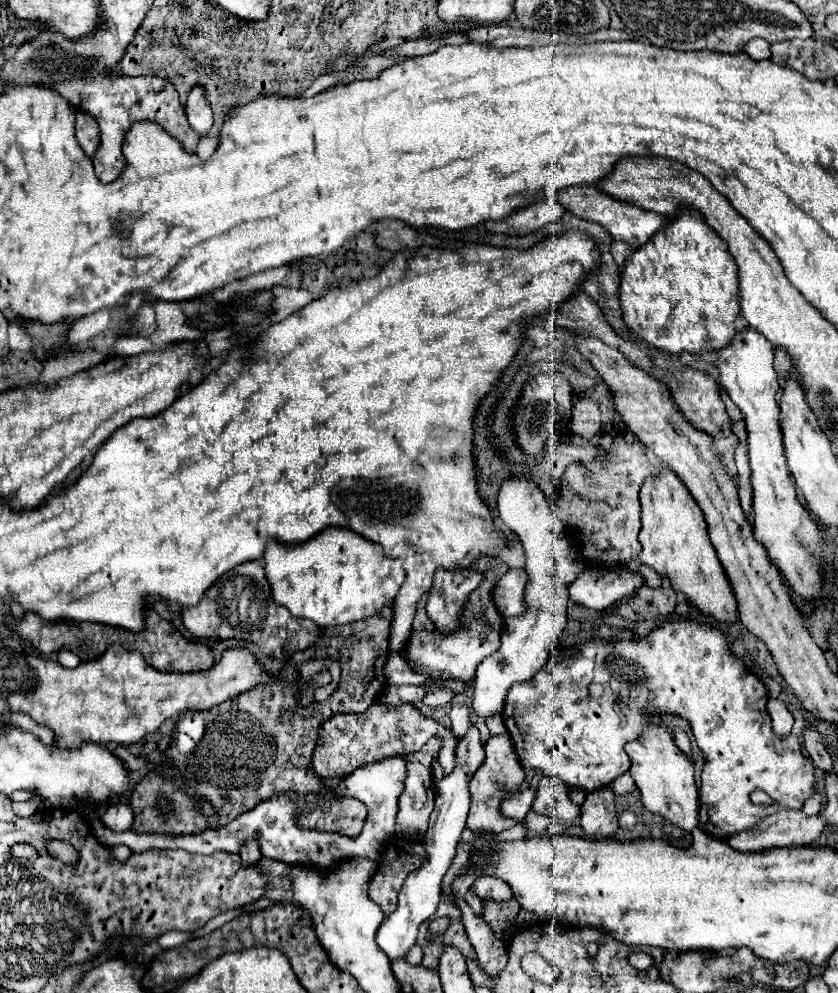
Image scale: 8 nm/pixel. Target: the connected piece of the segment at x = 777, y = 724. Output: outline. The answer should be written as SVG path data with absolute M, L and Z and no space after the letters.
M770 699L768 701L768 711L772 715L772 725L774 725L774 731L780 735L788 735L792 725L794 725L794 719L790 715L790 711L786 709L786 705L780 701L780 699Z

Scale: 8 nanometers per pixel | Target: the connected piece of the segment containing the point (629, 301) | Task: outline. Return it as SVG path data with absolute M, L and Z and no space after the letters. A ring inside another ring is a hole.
M678 207L680 217L666 219L666 233L654 233L644 247L632 251L624 261L618 301L622 319L628 329L648 345L668 353L702 353L718 351L734 337L734 321L740 315L738 307L738 267L724 243L712 227L706 227L706 219L690 207Z

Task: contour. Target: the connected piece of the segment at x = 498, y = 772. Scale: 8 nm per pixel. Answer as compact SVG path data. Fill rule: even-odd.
M504 733L504 735L490 737L486 741L486 761L476 771L476 775L473 776L469 784L472 801L466 820L466 827L473 832L479 831L490 835L497 835L504 829L510 829L516 821L502 817L498 805L500 805L502 799L508 797L508 793L516 791L522 785L522 781L524 781L524 771L522 771L518 759L516 759L510 735ZM472 815L476 815L476 819L472 819Z

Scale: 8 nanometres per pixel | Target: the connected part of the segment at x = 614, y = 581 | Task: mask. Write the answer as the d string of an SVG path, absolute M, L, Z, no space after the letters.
M586 569L572 585L568 585L568 597L576 605L606 611L618 599L632 595L642 583L642 575L630 569Z

